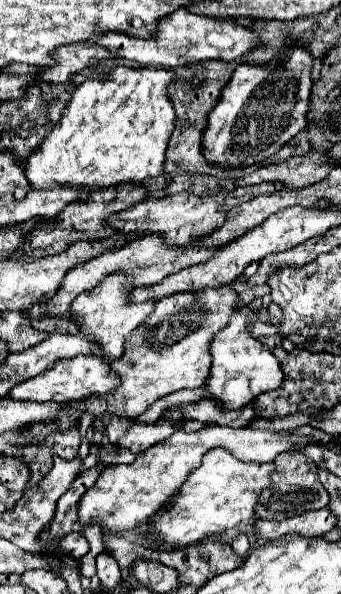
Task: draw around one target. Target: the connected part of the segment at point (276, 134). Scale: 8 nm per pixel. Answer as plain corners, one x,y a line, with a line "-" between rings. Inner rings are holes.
290,49
288,59
282,65
250,67
238,65
230,83
224,87
218,105
208,113
208,127
202,133
202,155
210,165
218,167
252,167
262,165
280,147
284,147
294,135
306,127
306,109
312,89
312,55
306,49

